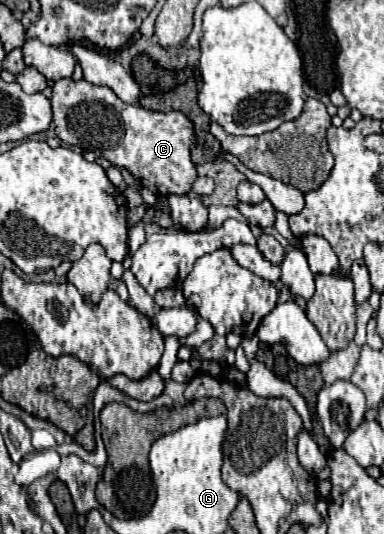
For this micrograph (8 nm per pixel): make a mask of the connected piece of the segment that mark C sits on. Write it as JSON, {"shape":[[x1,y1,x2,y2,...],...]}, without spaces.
{"shape":[[60,79,52,87,52,109,54,109,54,127,56,135,62,139,62,143,80,147,86,151,96,153,96,157,108,159,112,165,118,165,120,169,128,169,142,187,150,189,156,195,186,195,192,189,196,175,196,165,190,159,190,151,196,147,196,135,192,121,180,113,156,113,148,111,140,105,128,105,110,87,96,87,88,81,74,81,74,79]]}

